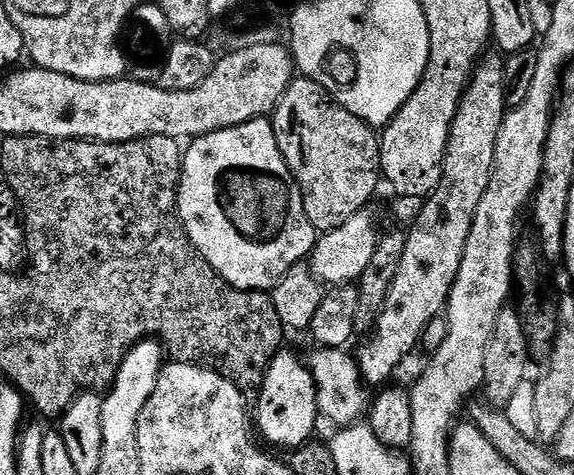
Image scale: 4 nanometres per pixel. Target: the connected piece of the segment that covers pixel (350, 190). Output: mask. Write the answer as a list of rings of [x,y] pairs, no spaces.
[[[304,76],[294,77],[287,92],[283,92],[277,109],[273,111],[271,121],[279,152],[283,152],[283,160],[287,160],[287,168],[301,189],[307,220],[311,220],[318,232],[334,230],[339,228],[339,224],[347,224],[351,216],[370,205],[369,201],[377,190],[377,181],[380,183],[383,178],[381,143],[374,127],[359,120],[359,116],[347,112],[347,108],[340,106],[319,83]]]

